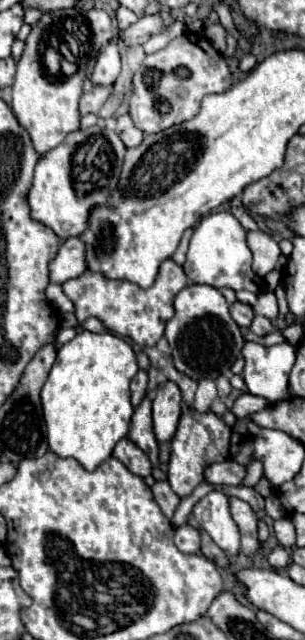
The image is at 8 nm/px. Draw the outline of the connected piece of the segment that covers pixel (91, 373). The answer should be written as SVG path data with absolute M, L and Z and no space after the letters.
M83 329L69 343L65 343L59 349L51 373L41 389L41 405L43 405L43 419L47 425L49 449L63 459L71 457L79 461L85 471L95 471L105 459L109 459L115 445L129 433L129 423L133 415L129 383L137 373L137 369L139 367L137 367L135 351L125 339L117 335L91 333Z

